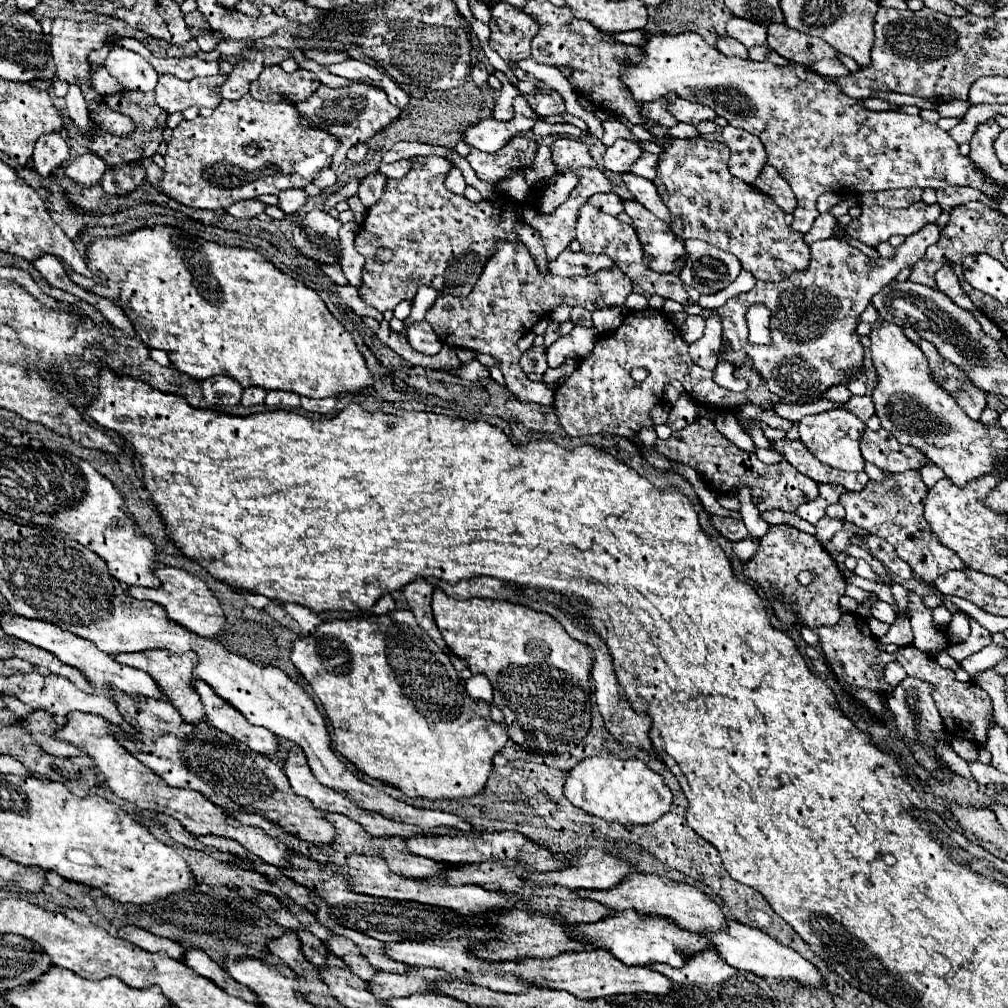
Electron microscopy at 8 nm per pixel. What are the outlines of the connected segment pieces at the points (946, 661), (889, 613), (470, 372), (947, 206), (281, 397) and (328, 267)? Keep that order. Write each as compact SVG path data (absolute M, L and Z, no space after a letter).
M944 650L939 653L938 651L933 651L932 655L935 660L944 668L949 668L955 671L959 667L959 663L955 662L955 660L953 660L953 658L951 658L951 656L949 656Z
M877 601L873 606L871 606L871 616L881 620L881 622L887 622L887 624L893 624L897 614L893 612L893 608L889 604L881 601Z
M473 360L469 364L463 364L461 370L451 372L451 374L453 376L459 376L459 378L465 378L465 380L481 380L481 378L487 378L489 376L489 370L483 364L479 364L477 360Z
M947 186L943 190L937 190L938 203L942 207L943 211L936 223L944 228L949 222L950 212L956 206L963 205L963 202L971 202L971 200L979 200L981 204L989 206L991 210L997 210L1001 212L995 202L985 196L981 190L975 190L975 188L963 188L963 186Z
M269 390L267 398L265 398L267 406L273 408L299 408L299 396L297 394L287 394L287 392L279 392L279 390Z
M321 264L321 270L325 276L329 276L335 284L347 284L347 278L341 272L339 264Z

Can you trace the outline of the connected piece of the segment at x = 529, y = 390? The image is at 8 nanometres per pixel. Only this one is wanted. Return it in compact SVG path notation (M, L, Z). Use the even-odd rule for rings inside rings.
M499 240L495 244L495 254L487 258L487 264L467 298L455 298L451 294L439 294L425 320L433 326L439 340L453 348L467 348L473 352L491 354L501 360L501 372L505 376L507 388L523 402L553 404L553 392L545 390L541 382L531 382L519 368L521 352L517 340L531 332L541 316L555 310L559 304L583 306L595 312L603 306L623 306L625 298L631 294L633 282L619 268L603 268L593 276L579 278L559 278L547 274L543 278L521 242Z

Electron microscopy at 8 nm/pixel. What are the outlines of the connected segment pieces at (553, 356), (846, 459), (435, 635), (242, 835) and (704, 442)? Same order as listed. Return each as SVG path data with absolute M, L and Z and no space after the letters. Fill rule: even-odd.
M575 326L571 334L561 336L557 342L553 342L547 348L547 360L549 368L561 366L565 356L585 356L593 350L597 340L597 330L595 328L585 328L585 326Z
M835 408L835 410L827 410L823 414L815 414L815 416L805 416L799 422L799 440L805 444L805 448L823 464L837 468L837 470L845 470L845 472L863 472L863 456L859 450L859 438L865 430L865 424L859 422L859 418L855 418L851 412L847 412L845 408Z
M415 580L411 584L407 584L403 588L403 594L407 598L407 604L409 604L409 610L415 614L417 618L417 624L431 636L431 640L441 648L441 652L449 654L437 626L435 626L435 620L433 620L433 614L431 614L431 596L433 596L433 586L427 582L427 580Z
M73 712L67 714L67 724L63 728L59 728L53 738L61 740L61 742L69 742L77 748L81 748L95 764L97 774L107 782L109 790L127 802L133 802L137 808L145 808L145 810L153 810L153 812L163 812L167 816L173 816L187 832L195 834L195 836L223 836L223 838L231 838L235 842L239 842L241 846L245 846L251 854L259 856L263 862L273 864L277 868L289 868L285 854L293 854L291 850L287 850L277 838L267 836L263 830L259 828L251 828L251 826L243 826L237 820L225 816L225 810L213 802L209 802L207 798L203 798L199 792L195 790L181 790L181 788L173 788L169 784L165 784L151 768L143 766L133 754L129 754L115 738L113 732L121 734L123 730L117 728L115 724L109 724L107 720L99 718L99 716L91 716L91 714L83 714L83 712Z
M699 418L695 420L693 424L689 424L687 428L683 428L681 432L673 432L669 440L655 440L655 452L667 456L669 460L673 462L681 462L681 464L687 464L691 468L695 468L699 472L699 476L703 478L703 482L707 482L707 488L709 490L715 490L717 494L729 494L731 490L741 490L741 488L749 488L751 490L751 500L755 502L755 506L765 512L765 510L771 510L771 508L779 508L783 512L795 512L803 502L811 502L819 496L819 490L817 490L817 482L799 474L791 464L787 462L779 462L779 464L763 464L753 452L745 452L745 450L739 450L737 446L733 446L731 442L727 442L727 438L723 438L717 430L715 430L715 424L707 418Z

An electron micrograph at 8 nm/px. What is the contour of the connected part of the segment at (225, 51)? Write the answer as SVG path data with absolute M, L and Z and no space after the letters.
M227 39L225 41L221 41L216 49L220 52L221 55L225 56L235 56L238 55L243 49L249 48L249 46L253 46L253 40L240 40L235 41L231 39Z

